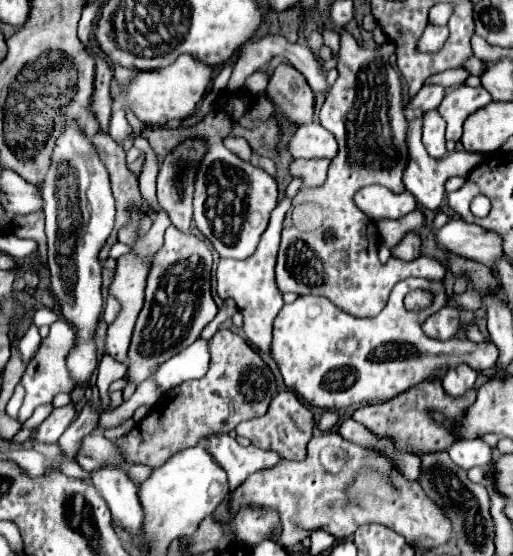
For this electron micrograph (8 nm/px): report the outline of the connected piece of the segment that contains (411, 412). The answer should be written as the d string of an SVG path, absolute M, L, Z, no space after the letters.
M427 378L387 402L367 404L357 408L353 412L353 420L361 422L365 428L369 428L375 434L387 436L389 440L393 440L393 444L399 450L407 450L415 454L431 452L431 450L447 450L455 440L453 436L449 436L449 432L445 432L445 428L437 428L437 424L429 424L429 408L437 408L439 412L445 412L445 416L461 416L461 412L465 412L465 408L473 402L473 396L475 390L467 390L463 396L457 398L449 396L443 390L439 378Z

